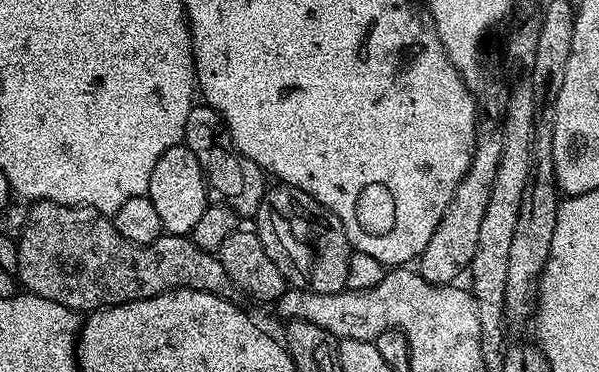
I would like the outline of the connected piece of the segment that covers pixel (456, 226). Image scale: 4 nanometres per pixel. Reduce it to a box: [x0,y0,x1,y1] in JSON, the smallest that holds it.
[417,129,503,286]

